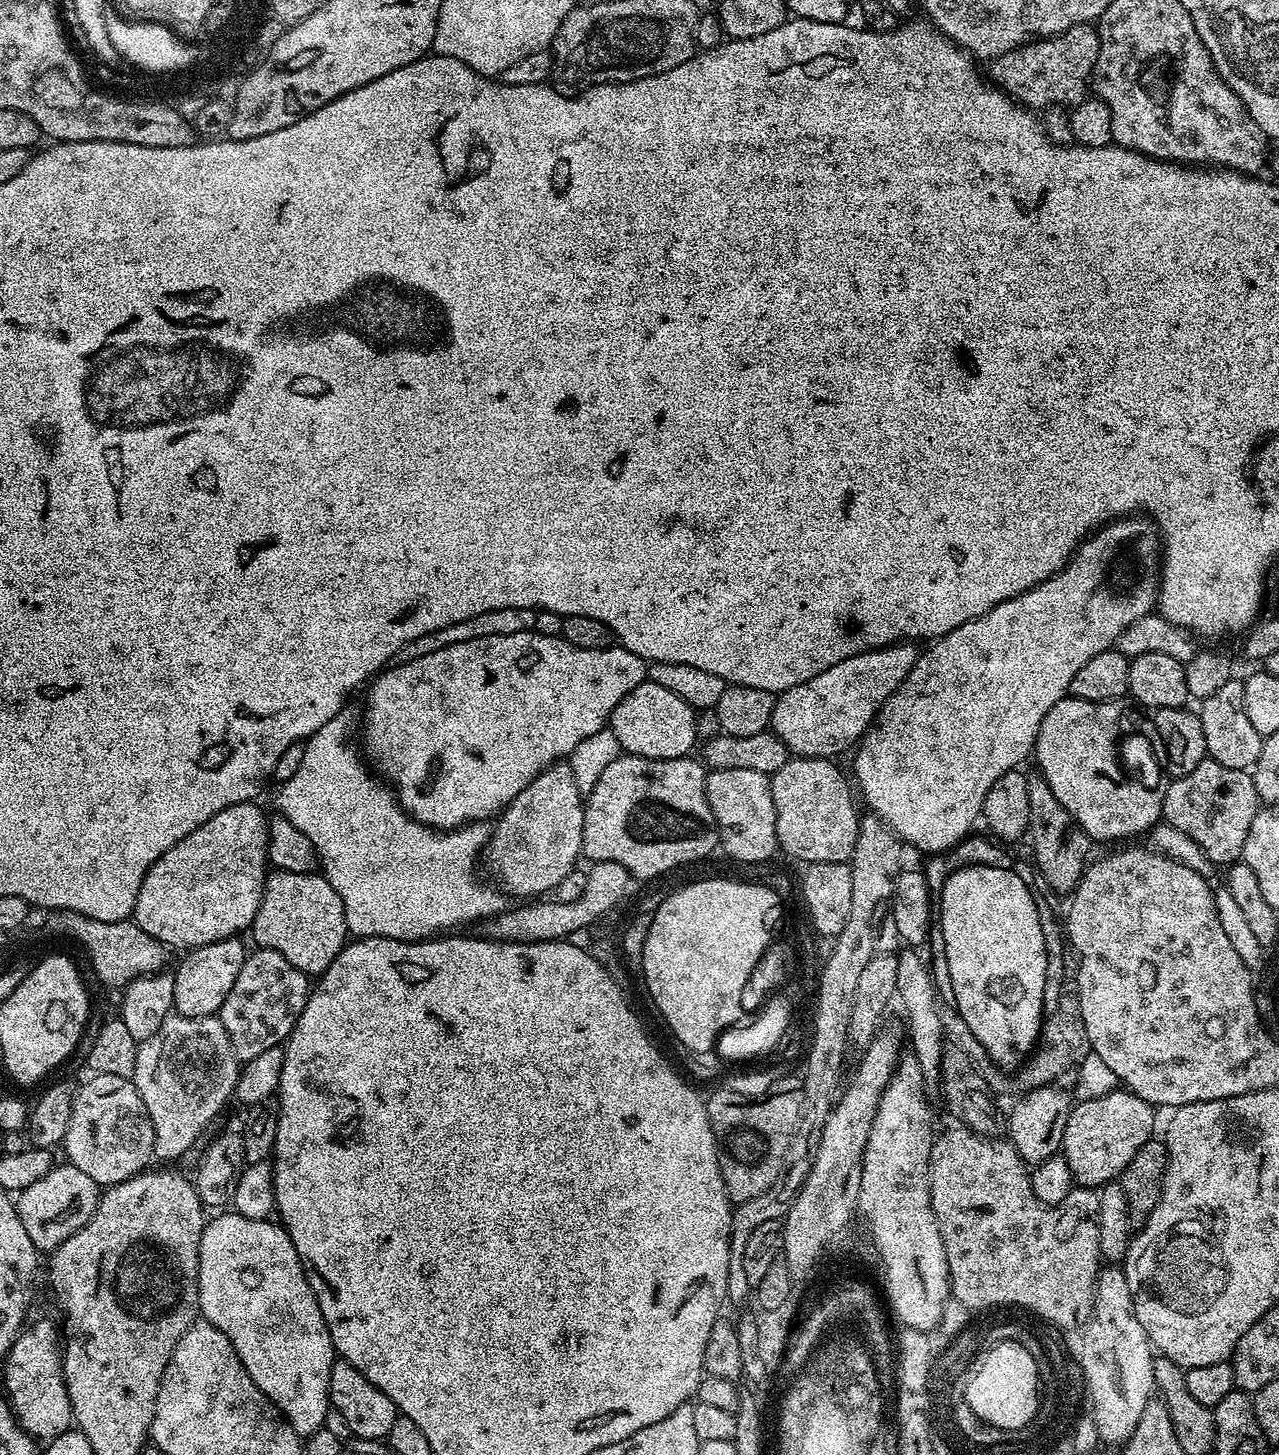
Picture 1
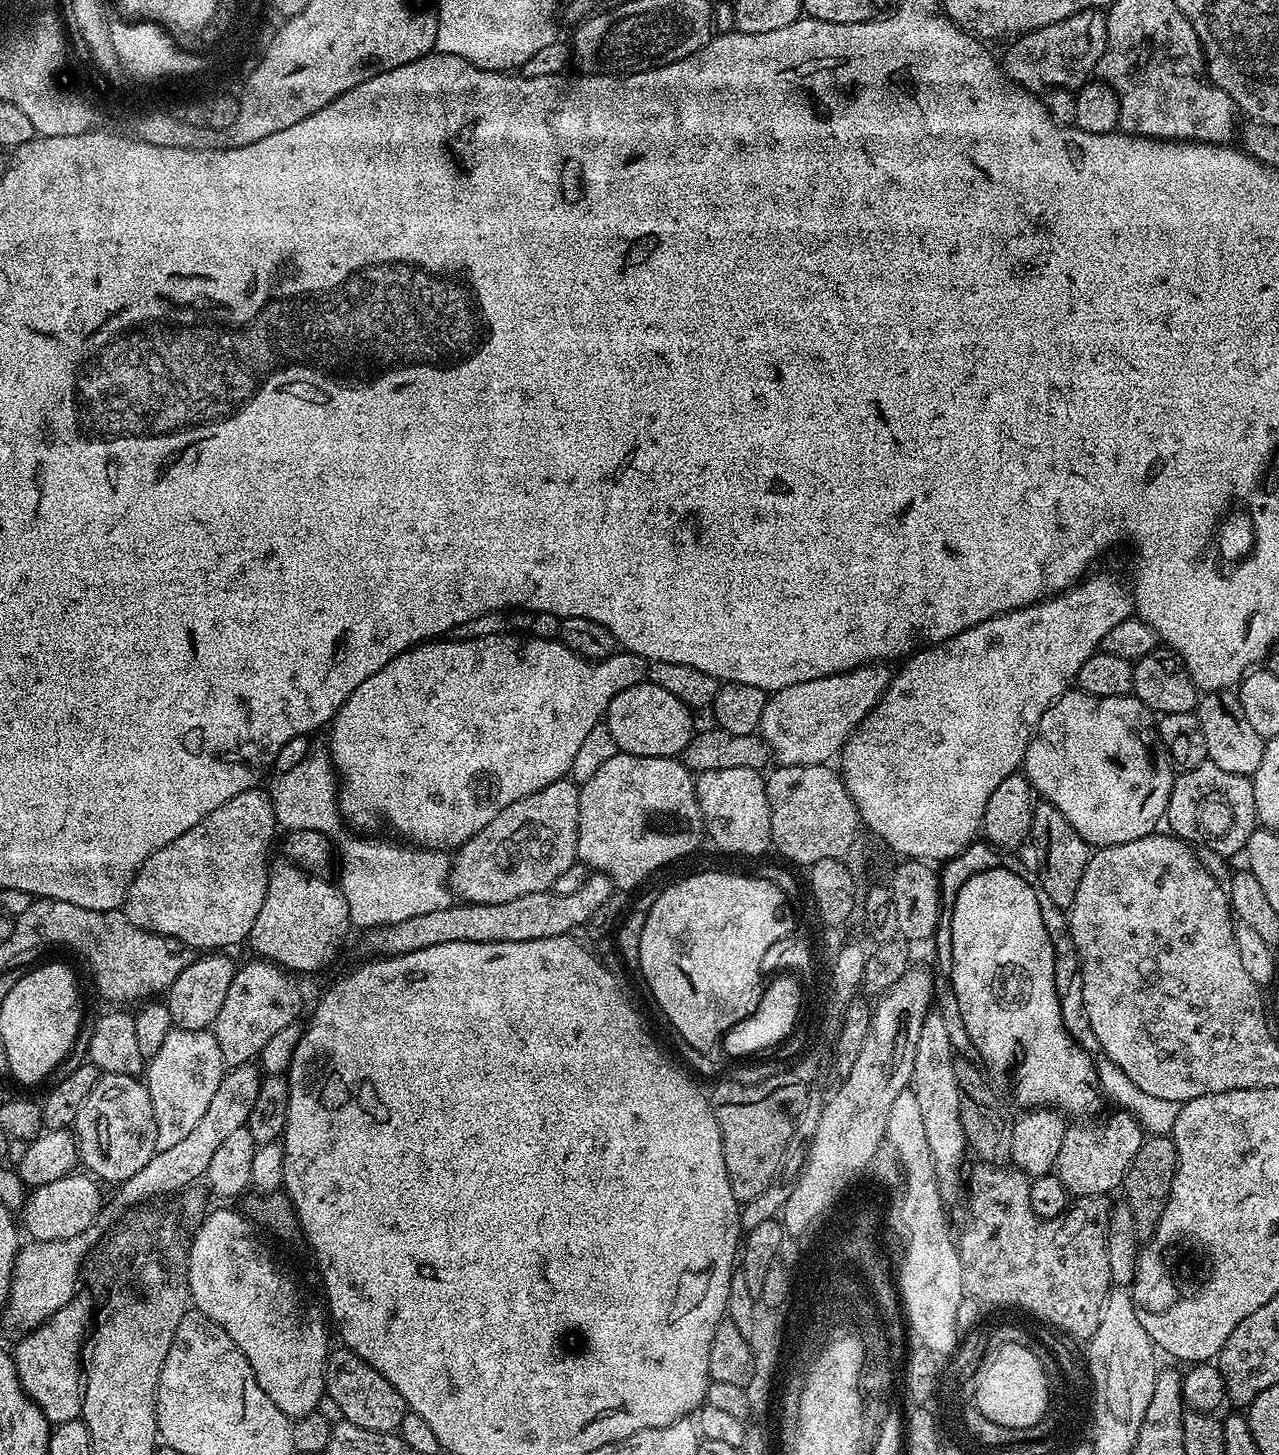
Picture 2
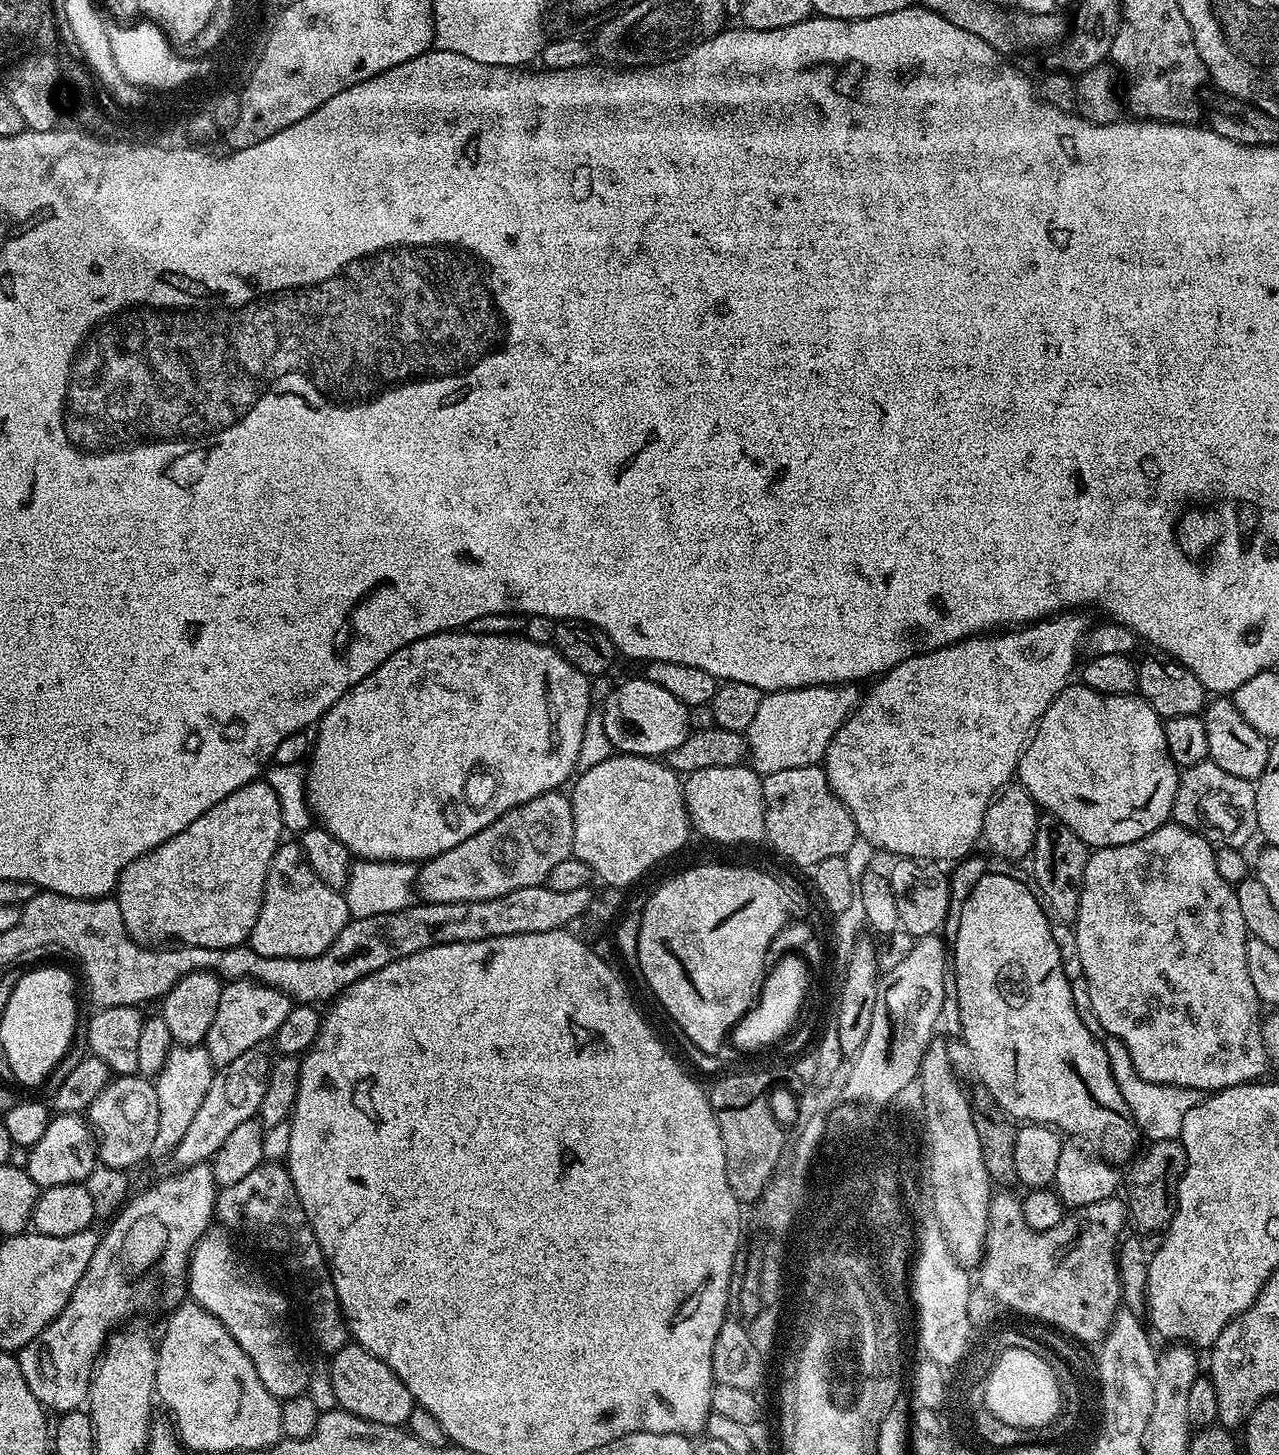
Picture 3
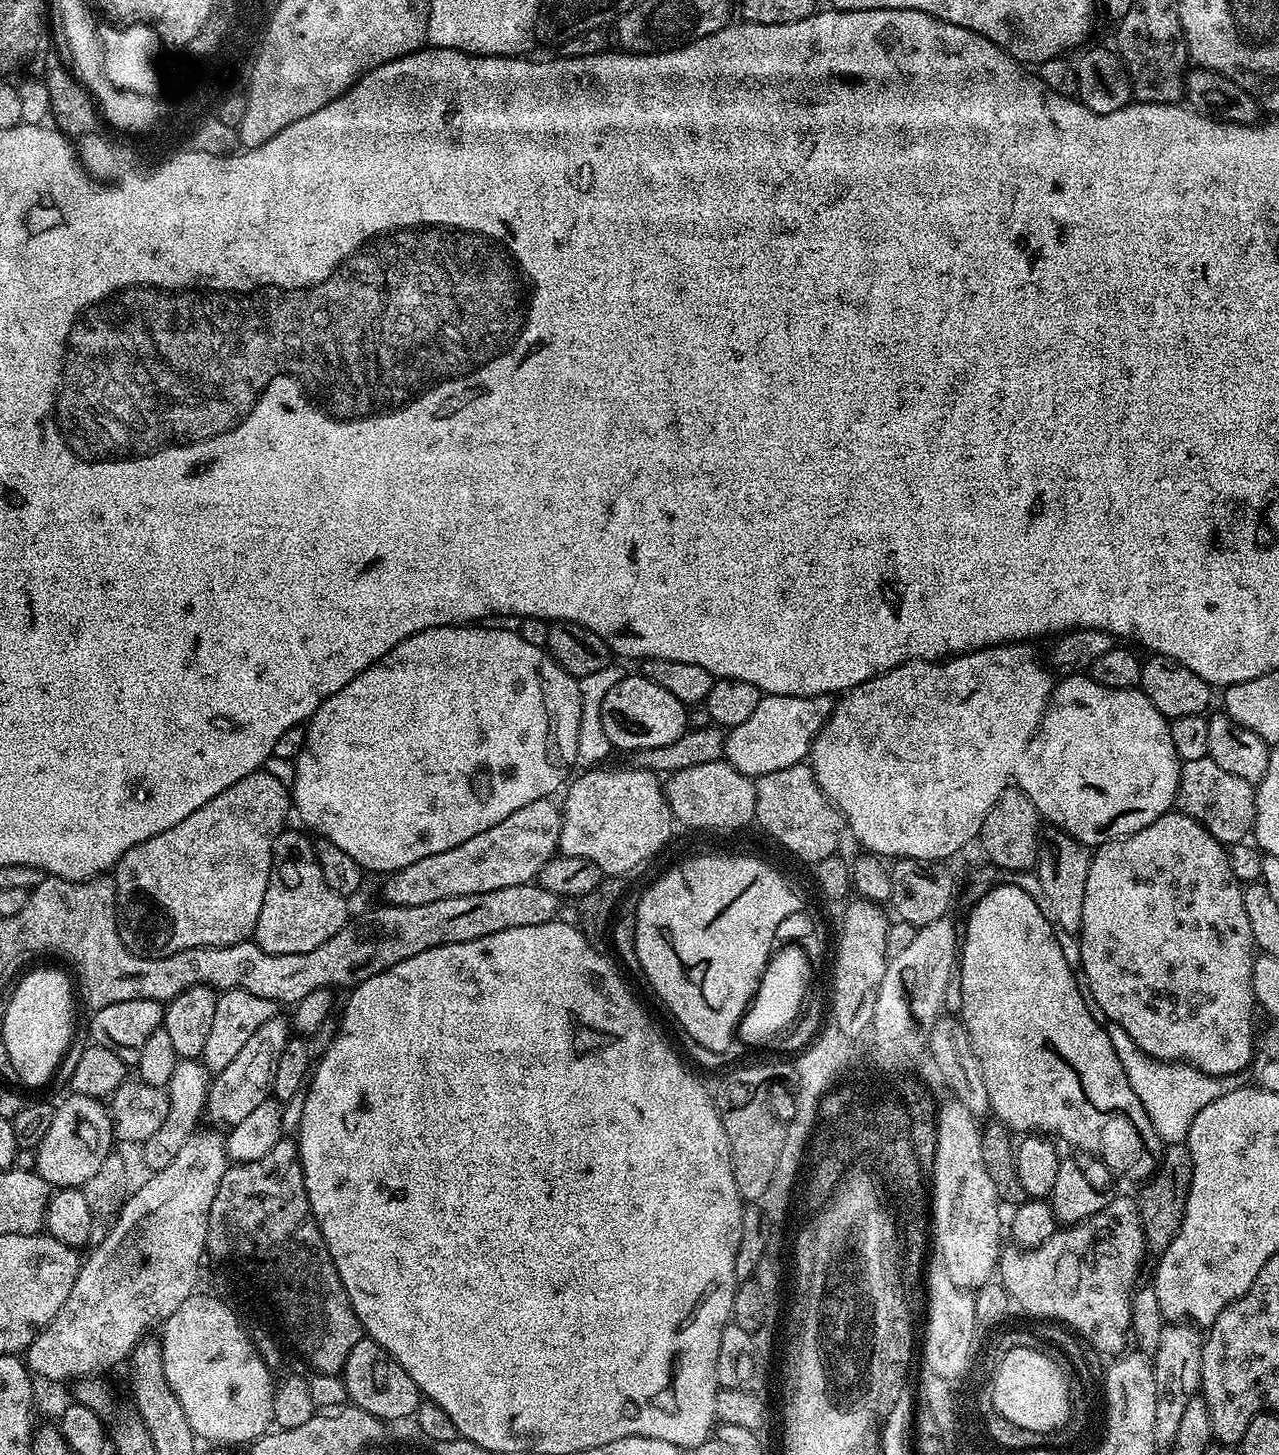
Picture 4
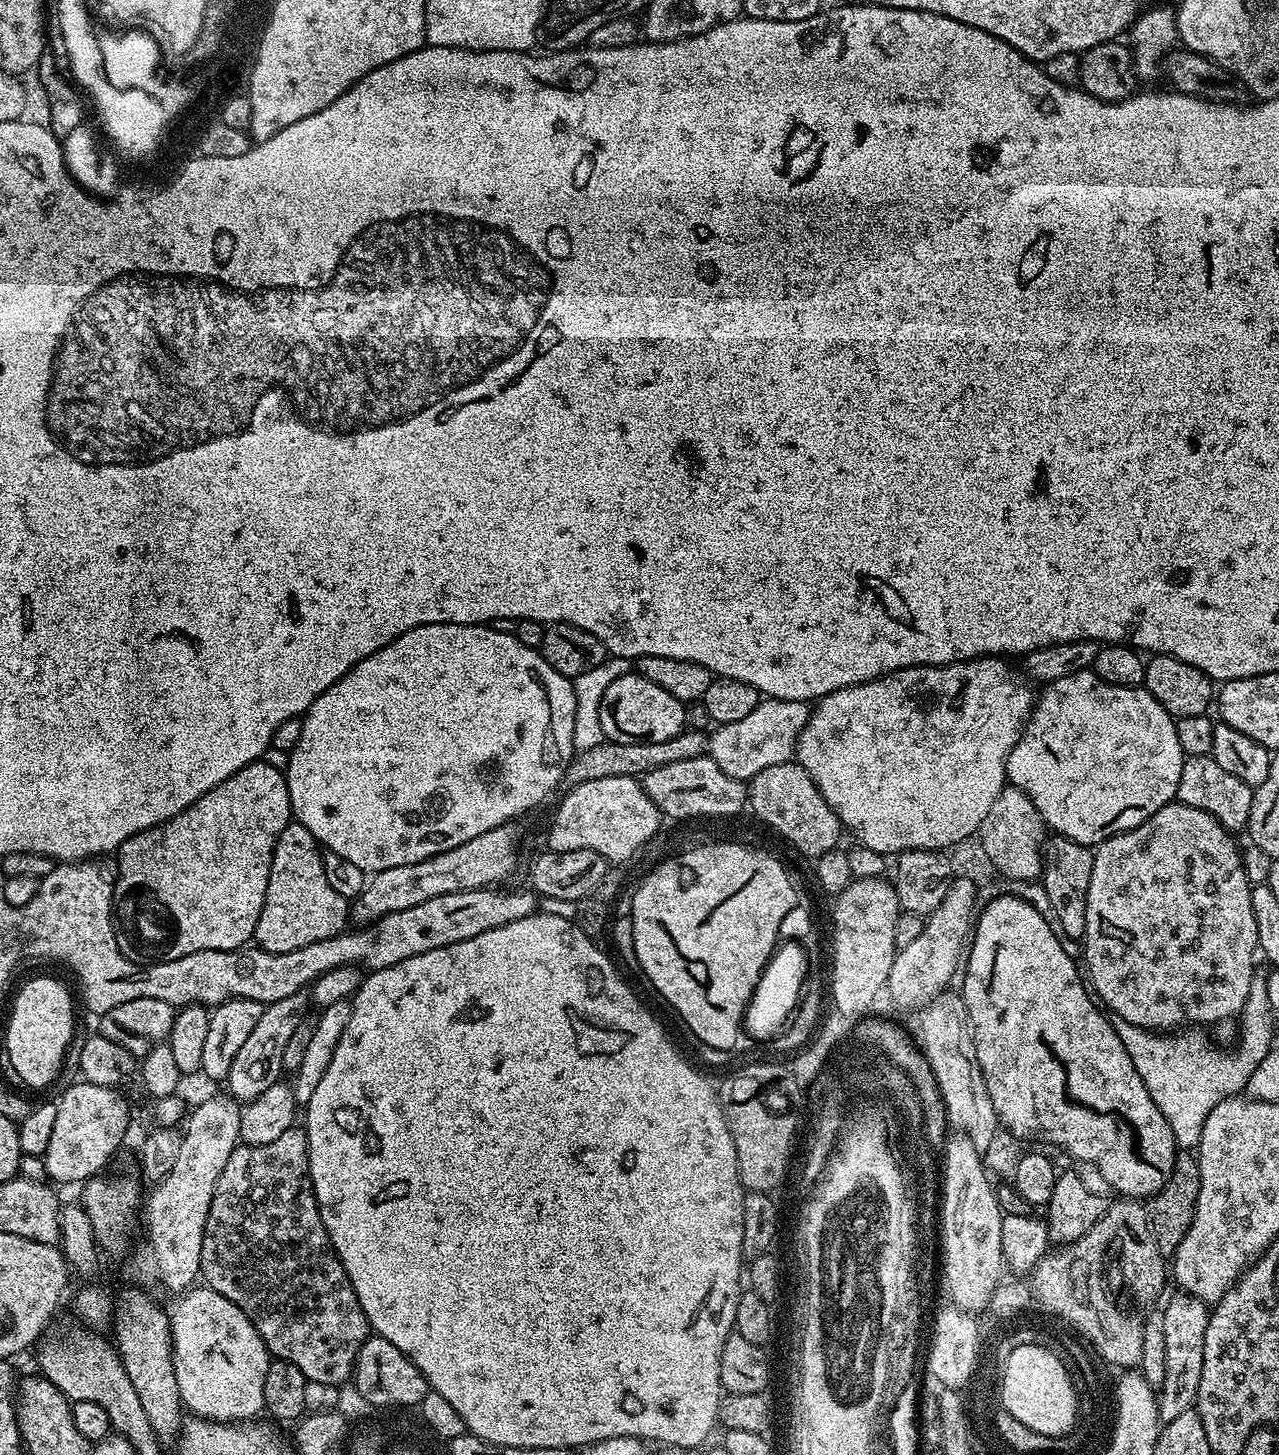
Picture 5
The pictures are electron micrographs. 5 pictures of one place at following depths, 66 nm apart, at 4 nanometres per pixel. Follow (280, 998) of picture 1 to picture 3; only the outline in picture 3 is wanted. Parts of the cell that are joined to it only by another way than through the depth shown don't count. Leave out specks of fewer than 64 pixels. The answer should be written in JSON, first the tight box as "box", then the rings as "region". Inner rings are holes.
{"box":[203,980,294,1066],"region":[[[229,980],[224,984],[222,998],[218,998],[218,1014],[210,1022],[203,1047],[207,1048],[213,1065],[223,1066],[246,1054],[246,1050],[261,1047],[275,1037],[278,1026],[290,1014],[294,1002],[280,988],[271,988],[257,980]]]}

